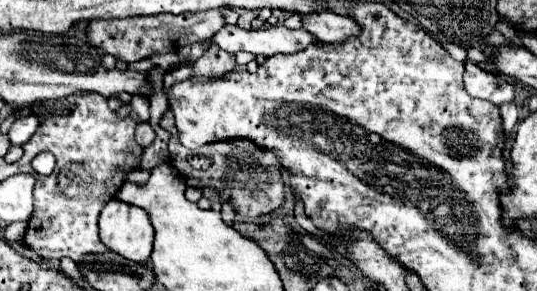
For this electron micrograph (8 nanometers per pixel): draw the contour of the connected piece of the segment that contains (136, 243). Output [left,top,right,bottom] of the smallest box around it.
[98,197,154,263]

